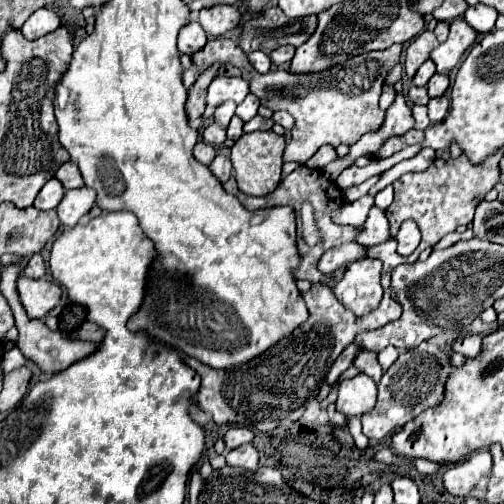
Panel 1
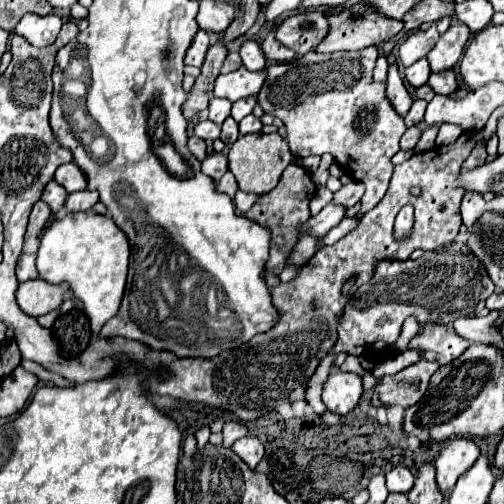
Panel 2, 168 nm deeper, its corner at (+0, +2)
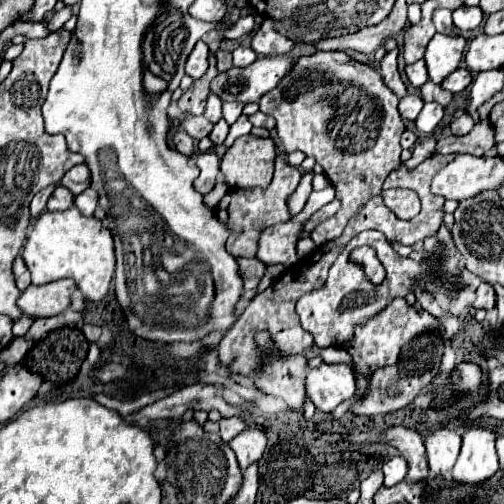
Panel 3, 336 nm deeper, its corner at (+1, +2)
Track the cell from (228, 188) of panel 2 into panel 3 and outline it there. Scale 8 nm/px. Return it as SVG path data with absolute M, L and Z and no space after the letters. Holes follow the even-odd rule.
M276 158L276 170L274 170L274 180L266 190L258 190L258 188L234 188L230 190L230 194L226 194L220 204L216 206L216 216L226 222L226 226L232 228L232 236L226 242L226 248L234 254L234 256L246 256L246 258L256 258L256 250L258 250L258 240L262 230L278 224L278 222L286 222L290 220L290 208L288 208L288 198L290 194L294 194L298 182L300 182L302 172L294 166L290 166L284 158Z

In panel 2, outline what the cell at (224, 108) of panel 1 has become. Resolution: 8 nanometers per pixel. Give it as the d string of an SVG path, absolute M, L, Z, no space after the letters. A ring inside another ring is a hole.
M211 98L209 102L209 120L215 124L221 124L231 112L231 102L223 98Z

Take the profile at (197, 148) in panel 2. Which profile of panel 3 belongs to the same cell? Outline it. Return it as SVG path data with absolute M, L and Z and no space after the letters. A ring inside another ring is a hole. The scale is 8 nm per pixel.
M178 130L176 136L174 136L174 142L176 142L176 150L186 154L188 158L194 154L194 138L190 138L190 134L186 134L184 130Z

